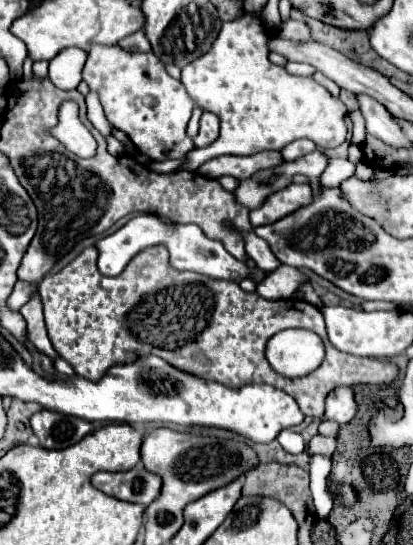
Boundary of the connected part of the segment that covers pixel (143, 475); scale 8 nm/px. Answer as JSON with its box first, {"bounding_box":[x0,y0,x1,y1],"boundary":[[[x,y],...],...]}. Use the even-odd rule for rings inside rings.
{"bounding_box":[92,464,161,506],"boundary":[[[137,464],[129,472],[98,472],[92,476],[92,484],[117,500],[147,506],[159,494],[161,478],[143,470],[143,464]]]}

